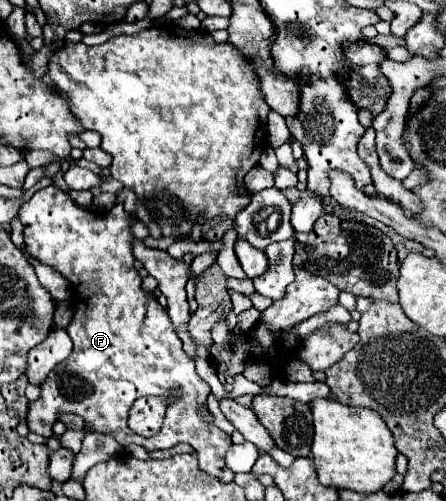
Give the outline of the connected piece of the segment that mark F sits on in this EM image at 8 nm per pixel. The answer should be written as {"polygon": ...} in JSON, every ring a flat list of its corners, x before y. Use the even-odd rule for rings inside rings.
{"polygon":[[48,185,32,195,32,199,20,209,18,219,24,225,24,241,28,251,38,261,60,271,72,283,78,295,74,317,70,325,66,327,68,335,74,341,74,351,64,363,56,365,56,369,48,373,48,377,40,385,42,389,40,397,28,405,28,417,26,417,28,429,32,433,52,437,54,431,46,427,52,427,62,413,76,413,84,417,84,421,94,431,112,435,122,447,136,443,144,447,146,451,154,451,154,449,168,449,178,443,188,443,198,453,202,471,206,471,208,475,224,483,230,483,234,479,234,473,224,463,224,453,232,445,230,435,226,435,216,425,206,421,206,417,200,413,206,409,210,385,198,377,194,359,188,357,186,351,182,349,182,341,174,333,172,323,168,321,166,309,152,295,146,295,142,291,142,277,134,269,134,253,132,253,134,235,130,231,134,215,124,211,120,203,114,205,110,211,80,209,70,199,70,195,62,193,54,185],[142,395,162,395,168,399,164,425,150,439,136,435,132,429,128,429,128,423,126,423,132,403]]}

